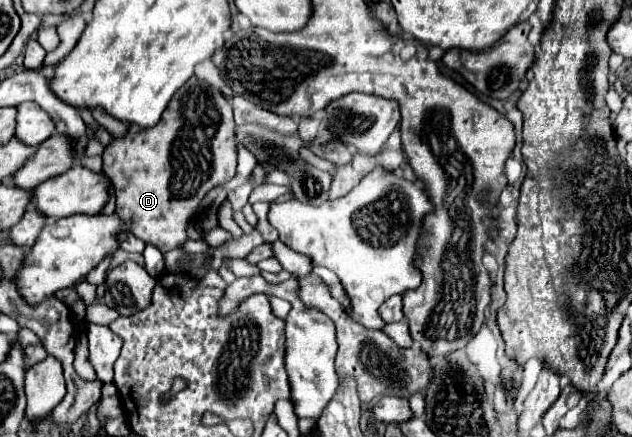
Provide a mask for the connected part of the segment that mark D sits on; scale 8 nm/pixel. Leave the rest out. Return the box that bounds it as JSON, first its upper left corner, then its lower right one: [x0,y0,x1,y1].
[104,76,236,252]

